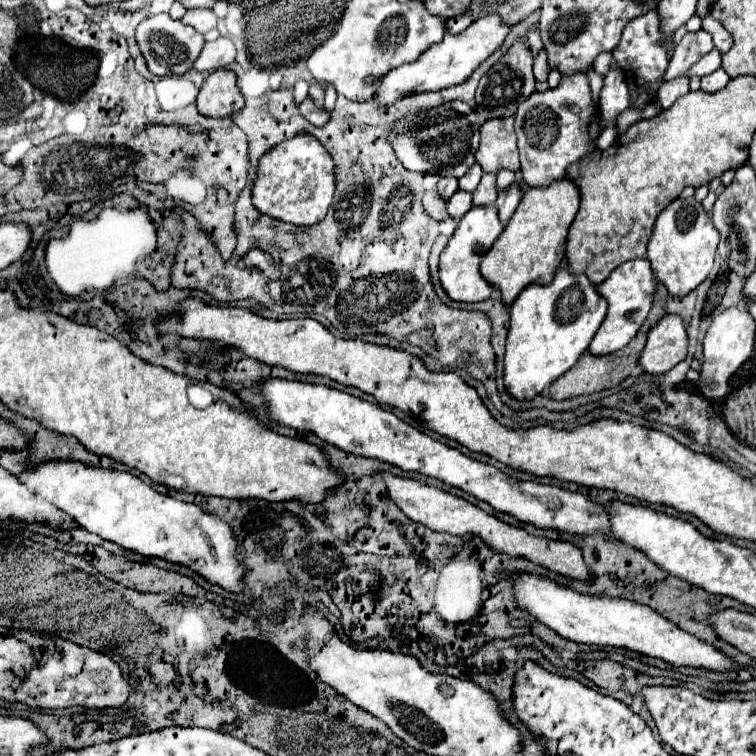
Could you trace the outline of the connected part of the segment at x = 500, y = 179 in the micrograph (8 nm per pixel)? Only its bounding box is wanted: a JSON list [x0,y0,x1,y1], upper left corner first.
[497,169,515,191]

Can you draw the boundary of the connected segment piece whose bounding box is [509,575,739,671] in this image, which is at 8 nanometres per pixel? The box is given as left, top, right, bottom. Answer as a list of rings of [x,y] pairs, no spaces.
[[[517,575],[509,577],[509,581],[517,593],[517,605],[569,641],[601,647],[623,647],[647,657],[663,659],[671,665],[699,667],[707,671],[733,671],[739,667],[737,661],[733,661],[717,647],[697,639],[695,635],[689,635],[687,631],[661,617],[657,611],[645,605],[637,605],[635,601],[609,601],[609,597],[581,595],[569,587],[553,583],[547,577]]]

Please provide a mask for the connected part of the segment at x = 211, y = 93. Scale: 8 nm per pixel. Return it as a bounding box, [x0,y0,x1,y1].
[197,69,245,117]

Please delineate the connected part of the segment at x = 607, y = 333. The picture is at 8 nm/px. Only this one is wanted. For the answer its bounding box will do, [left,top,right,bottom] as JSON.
[589,259,655,357]

